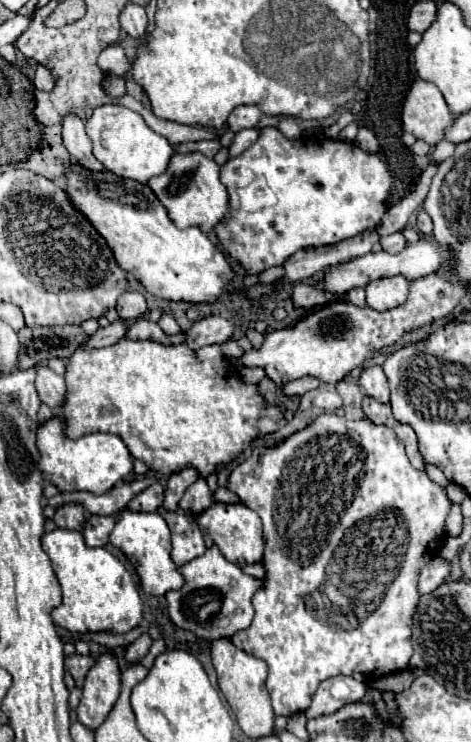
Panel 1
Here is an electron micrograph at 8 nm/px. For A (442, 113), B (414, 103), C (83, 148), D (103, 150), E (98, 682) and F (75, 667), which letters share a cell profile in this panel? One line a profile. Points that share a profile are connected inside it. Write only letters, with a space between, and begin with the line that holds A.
A B
C
D
E
F

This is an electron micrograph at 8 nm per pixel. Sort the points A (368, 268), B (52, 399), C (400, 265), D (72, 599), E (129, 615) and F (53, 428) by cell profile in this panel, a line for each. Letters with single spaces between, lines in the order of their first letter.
A C
B
D E
F

